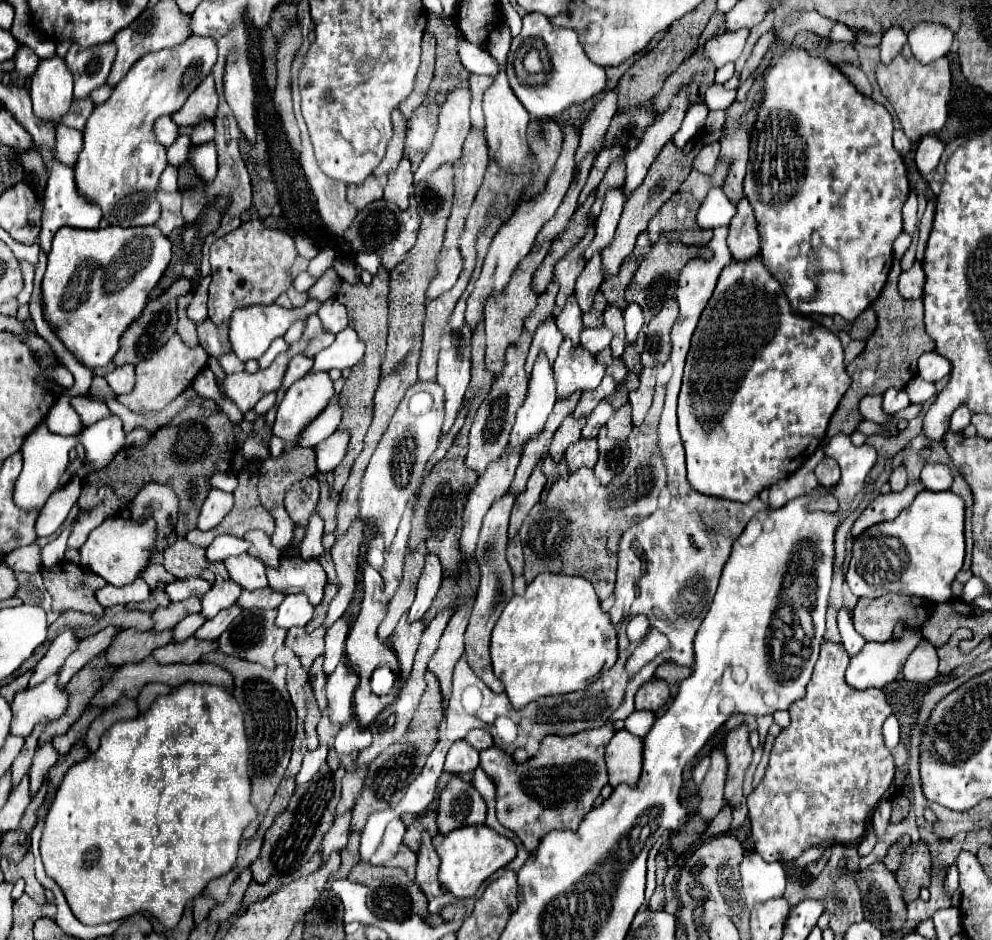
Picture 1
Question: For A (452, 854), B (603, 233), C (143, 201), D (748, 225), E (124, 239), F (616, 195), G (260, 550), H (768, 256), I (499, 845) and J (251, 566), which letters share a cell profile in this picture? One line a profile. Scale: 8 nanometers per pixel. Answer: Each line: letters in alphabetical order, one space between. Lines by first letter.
A I
B F
C
D
E
G
H
J

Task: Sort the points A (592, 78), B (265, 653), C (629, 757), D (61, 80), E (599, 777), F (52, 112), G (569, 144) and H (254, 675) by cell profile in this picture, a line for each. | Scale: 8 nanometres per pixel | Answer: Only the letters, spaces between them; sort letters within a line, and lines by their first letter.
A
B
C
D F
E
G
H

